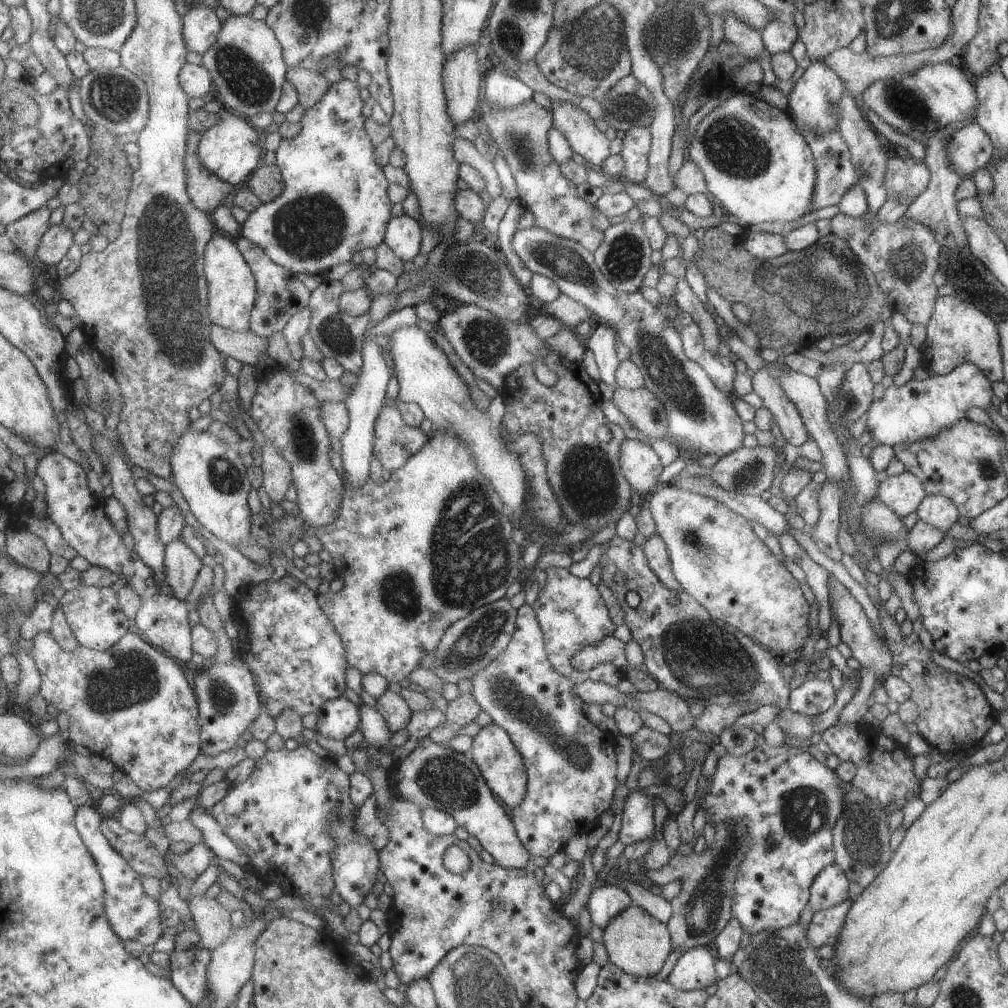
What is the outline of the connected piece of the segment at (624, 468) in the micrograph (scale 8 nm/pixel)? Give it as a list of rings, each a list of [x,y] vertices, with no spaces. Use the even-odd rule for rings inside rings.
[[[624,438],[619,444],[619,468],[625,480],[640,495],[658,485],[662,466],[651,446],[641,440]]]

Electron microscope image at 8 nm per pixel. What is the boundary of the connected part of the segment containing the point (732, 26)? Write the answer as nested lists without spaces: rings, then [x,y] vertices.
[[[725,14],[723,32],[724,40],[737,46],[747,60],[757,60],[761,56],[764,44],[760,31],[739,20],[735,14]]]

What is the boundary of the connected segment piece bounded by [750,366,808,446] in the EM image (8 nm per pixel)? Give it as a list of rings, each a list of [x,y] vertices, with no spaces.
[[[764,366],[750,372],[750,381],[752,391],[760,398],[762,407],[769,410],[786,442],[792,446],[801,446],[808,439],[808,432],[793,402],[783,392],[780,382]]]

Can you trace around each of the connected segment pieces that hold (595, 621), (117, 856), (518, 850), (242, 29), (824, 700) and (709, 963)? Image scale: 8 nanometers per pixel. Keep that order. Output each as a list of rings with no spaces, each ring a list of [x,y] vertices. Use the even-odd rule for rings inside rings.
[[[551,566],[546,570],[546,576],[546,584],[540,590],[538,599],[533,605],[545,634],[551,664],[563,676],[568,676],[575,683],[590,680],[612,687],[617,686],[617,683],[623,678],[623,673],[616,666],[601,663],[582,671],[573,664],[581,648],[599,643],[605,636],[611,635],[616,627],[607,616],[605,602],[601,600],[596,586],[591,584],[589,579],[577,578],[568,569],[562,567]]]
[[[78,808],[75,816],[77,830],[81,838],[93,853],[101,876],[105,882],[105,914],[109,922],[113,924],[113,930],[127,940],[139,940],[141,944],[155,944],[161,938],[162,904],[155,898],[151,898],[143,888],[143,876],[129,864],[129,861],[112,845],[108,836],[101,830],[103,816],[97,812],[97,808]]]
[[[431,737],[421,738],[416,742],[416,747],[408,756],[406,756],[406,758],[404,758],[403,760],[396,760],[391,765],[391,767],[387,771],[387,779],[392,798],[411,801],[413,802],[413,804],[417,804],[417,806],[420,806],[421,810],[423,810],[423,808],[436,808],[437,810],[442,810],[447,814],[451,814],[451,816],[455,817],[455,820],[457,820],[460,826],[463,826],[463,828],[465,828],[471,835],[479,840],[483,848],[485,848],[486,851],[494,857],[494,860],[497,864],[501,864],[501,866],[505,868],[513,869],[525,869],[531,867],[529,860],[531,860],[532,854],[531,852],[529,852],[528,848],[525,848],[523,842],[521,842],[520,835],[517,832],[514,820],[512,819],[511,815],[507,814],[507,806],[501,806],[499,798],[497,798],[497,795],[492,791],[492,788],[489,786],[488,780],[483,776],[481,768],[479,768],[479,765],[472,756],[466,757],[465,754],[461,754],[461,752],[457,752],[457,750],[449,748],[449,746],[447,746],[445,743],[436,743]]]
[[[231,14],[223,22],[217,42],[202,57],[218,88],[222,106],[247,118],[277,111],[290,66],[285,60],[284,45],[265,19]]]
[[[804,680],[798,687],[789,691],[787,709],[809,718],[831,708],[833,700],[835,690],[829,680]]]
[[[707,947],[690,948],[680,954],[665,980],[675,990],[694,991],[707,988],[717,979],[714,959]]]

